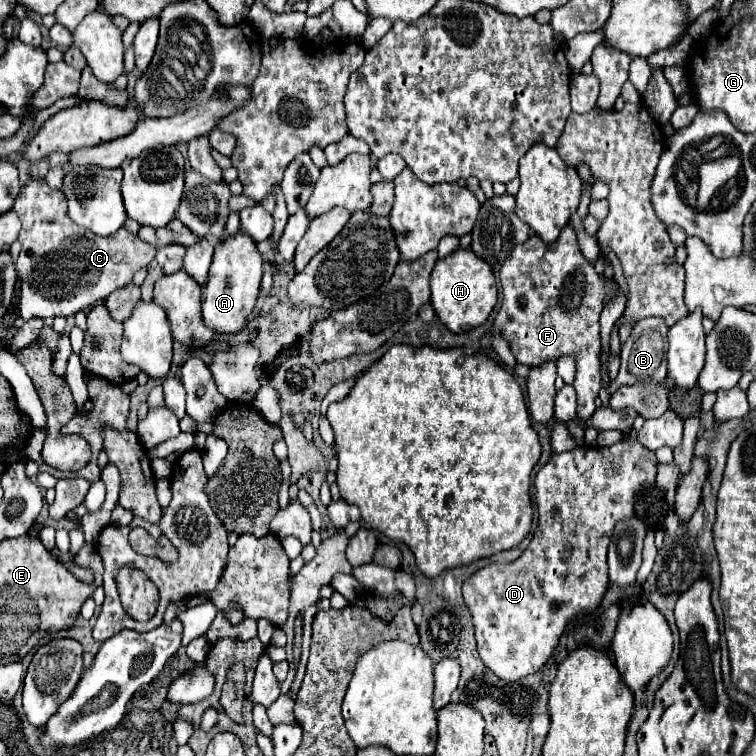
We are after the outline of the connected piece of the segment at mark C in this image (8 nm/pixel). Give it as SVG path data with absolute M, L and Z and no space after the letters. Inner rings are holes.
M29 180L25 188L21 188L13 210L21 220L21 254L17 260L17 274L21 280L21 300L19 300L19 314L23 320L33 316L39 318L55 318L55 316L75 316L79 310L87 312L95 304L103 302L111 292L127 286L133 280L133 274L147 266L155 258L155 248L141 242L135 234L121 228L119 234L113 236L97 236L83 226L75 224L67 216L67 204L61 190L51 190L45 180Z

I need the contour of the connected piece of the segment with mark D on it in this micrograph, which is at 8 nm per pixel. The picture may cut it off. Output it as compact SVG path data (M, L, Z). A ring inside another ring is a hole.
M619 440L605 448L575 448L555 454L537 472L533 482L533 504L539 514L537 528L545 528L545 532L537 530L533 534L529 548L519 560L503 566L489 564L463 582L463 598L473 618L477 650L483 664L493 674L507 682L519 682L529 674L541 672L551 660L553 650L559 646L561 634L567 626L579 614L589 614L601 604L609 588L607 548L611 544L615 524L633 516L637 494L655 484L655 474L655 452L629 440Z

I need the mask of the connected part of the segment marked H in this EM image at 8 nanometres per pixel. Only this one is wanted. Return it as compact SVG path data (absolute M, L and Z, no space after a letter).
M457 248L447 258L437 260L431 272L431 306L451 332L465 332L481 326L497 304L497 282L491 266L471 250Z

